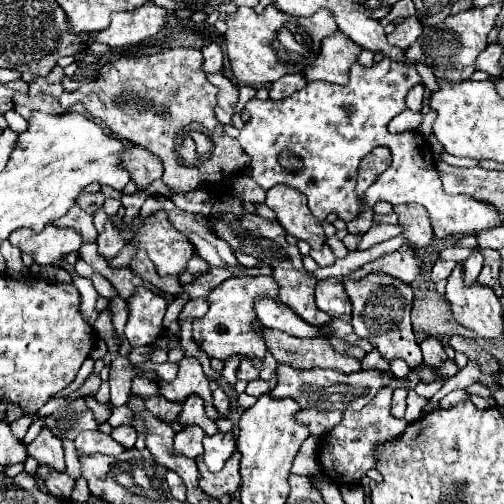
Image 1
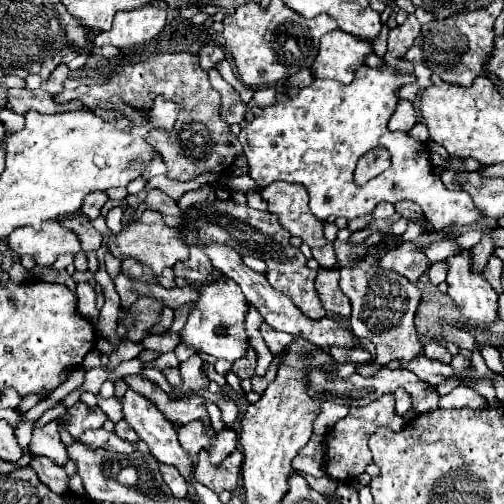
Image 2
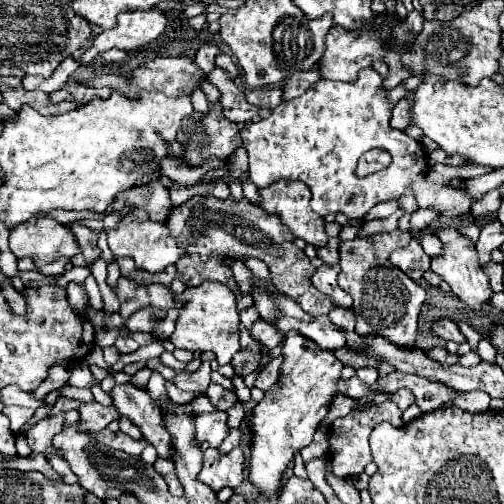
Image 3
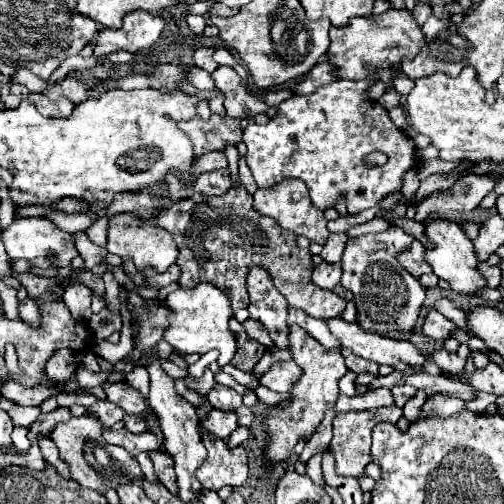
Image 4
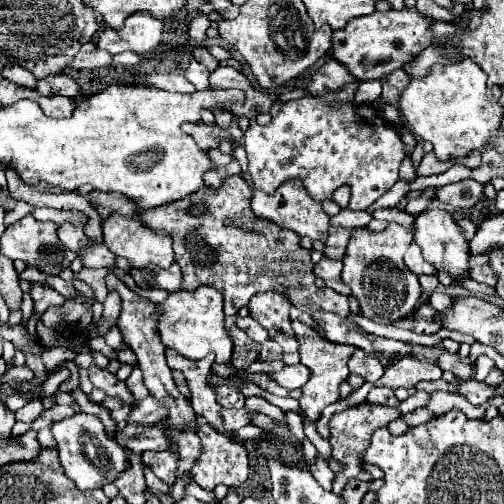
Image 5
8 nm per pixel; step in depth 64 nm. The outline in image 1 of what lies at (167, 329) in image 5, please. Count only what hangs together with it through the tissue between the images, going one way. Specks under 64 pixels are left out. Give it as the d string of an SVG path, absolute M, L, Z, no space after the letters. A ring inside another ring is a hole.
M256 276L256 278L228 278L220 286L212 288L208 294L210 308L202 318L192 320L192 338L194 342L210 356L210 358L232 358L232 356L250 356L250 358L264 358L266 344L262 340L262 330L252 330L250 324L256 320L254 314L254 298L268 294L278 298L278 286L272 276Z

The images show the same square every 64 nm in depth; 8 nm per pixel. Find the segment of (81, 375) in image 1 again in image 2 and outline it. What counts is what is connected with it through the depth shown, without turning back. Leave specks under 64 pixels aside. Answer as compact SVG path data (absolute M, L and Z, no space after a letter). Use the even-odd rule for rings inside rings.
M93 349L91 350L84 358L81 366L86 370L91 370L92 368L95 367L100 367L101 366L101 352L98 349Z

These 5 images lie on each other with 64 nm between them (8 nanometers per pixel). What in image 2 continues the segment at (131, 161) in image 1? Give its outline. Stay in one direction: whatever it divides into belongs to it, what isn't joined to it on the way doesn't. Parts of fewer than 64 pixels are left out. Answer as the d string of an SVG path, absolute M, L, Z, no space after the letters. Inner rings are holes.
M156 156L146 168L144 168L144 172L142 172L142 178L146 178L146 180L150 180L152 176L158 176L158 174L166 174L166 170L168 170L168 166L164 164L164 160L160 160L160 156Z

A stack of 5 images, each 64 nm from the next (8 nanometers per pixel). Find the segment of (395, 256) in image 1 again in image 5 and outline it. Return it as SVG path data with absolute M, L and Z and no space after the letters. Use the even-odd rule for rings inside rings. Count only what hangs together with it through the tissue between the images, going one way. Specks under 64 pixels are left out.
M412 244L404 256L406 266L414 272L414 274L436 274L436 268L432 268L432 264L428 264L426 260L422 260L422 252L416 244Z

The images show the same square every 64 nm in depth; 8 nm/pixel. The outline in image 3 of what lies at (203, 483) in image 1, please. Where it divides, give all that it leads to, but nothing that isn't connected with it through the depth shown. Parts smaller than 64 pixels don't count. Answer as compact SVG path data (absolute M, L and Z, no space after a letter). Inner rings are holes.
M202 444L204 450L204 466L198 474L198 480L210 486L214 492L222 490L224 486L238 488L246 478L246 460L242 448L234 448L228 454L220 454L218 448L210 444Z

